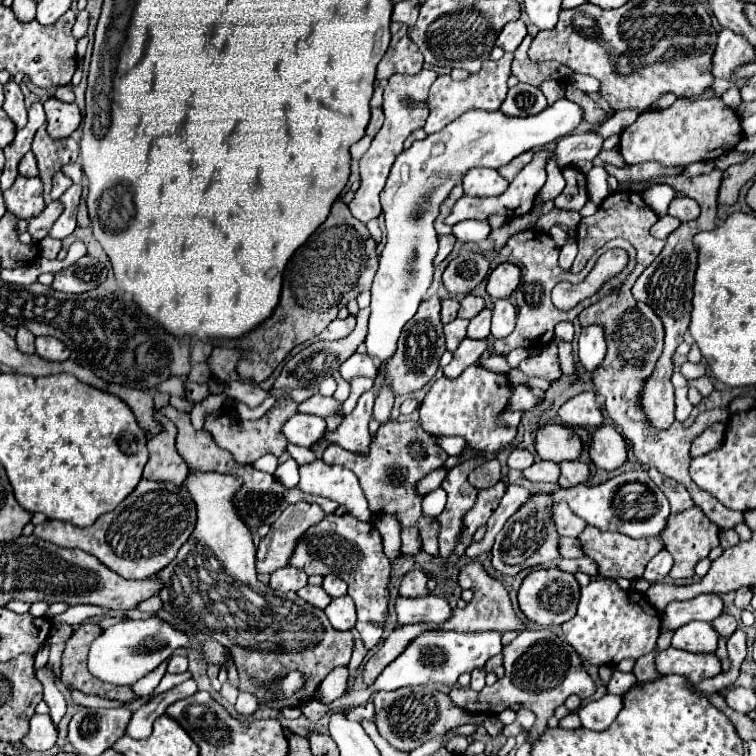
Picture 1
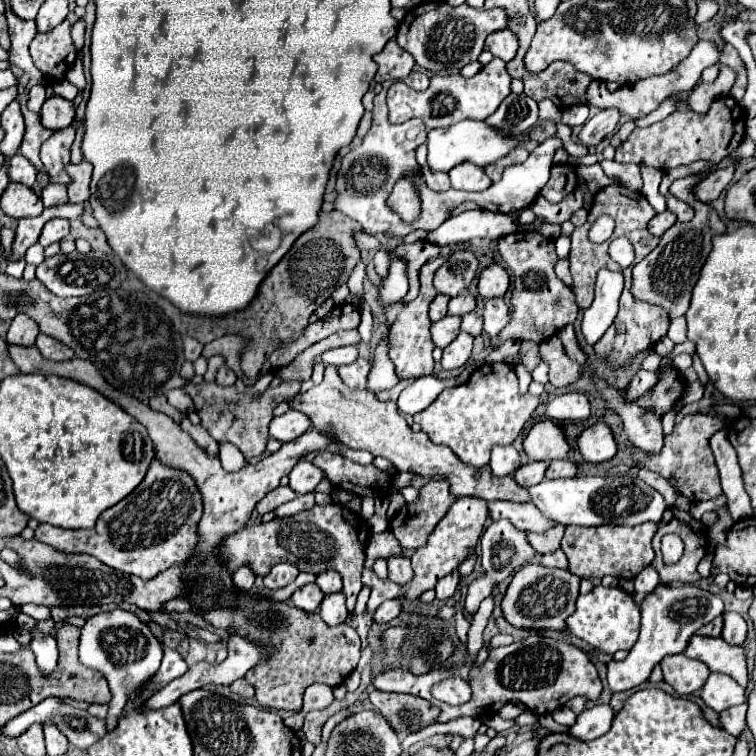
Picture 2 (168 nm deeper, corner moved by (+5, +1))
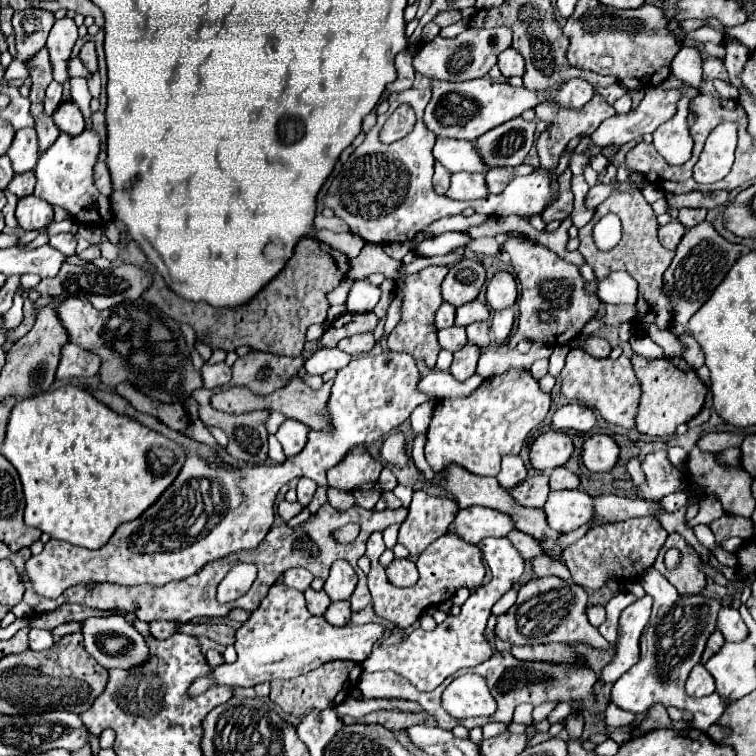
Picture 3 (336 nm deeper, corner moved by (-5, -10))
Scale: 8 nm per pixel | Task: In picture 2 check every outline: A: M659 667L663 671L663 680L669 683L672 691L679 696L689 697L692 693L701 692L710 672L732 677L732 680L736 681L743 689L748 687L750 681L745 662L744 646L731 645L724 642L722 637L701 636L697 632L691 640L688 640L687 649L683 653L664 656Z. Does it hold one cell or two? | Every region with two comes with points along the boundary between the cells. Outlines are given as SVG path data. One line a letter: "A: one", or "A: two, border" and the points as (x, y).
A: two, border (683, 652), (693, 659), (702, 661), (710, 671)

